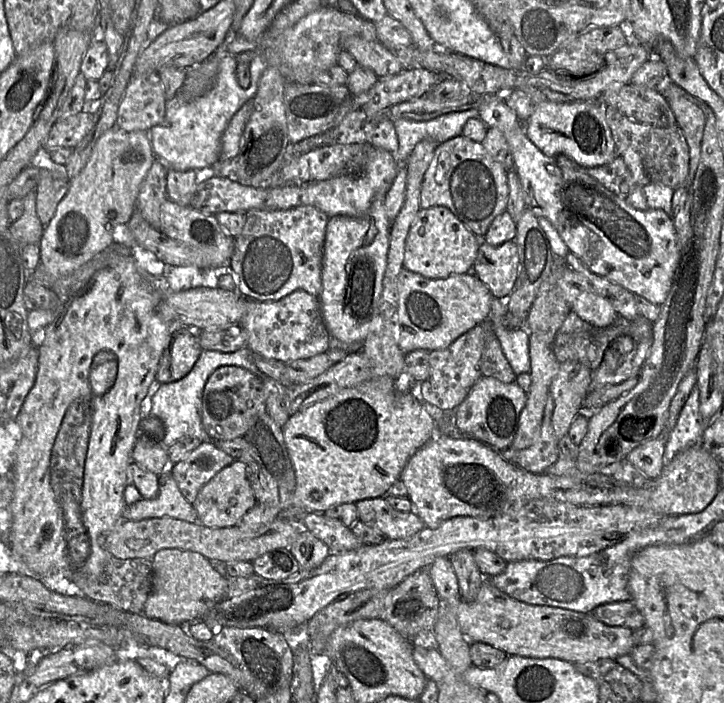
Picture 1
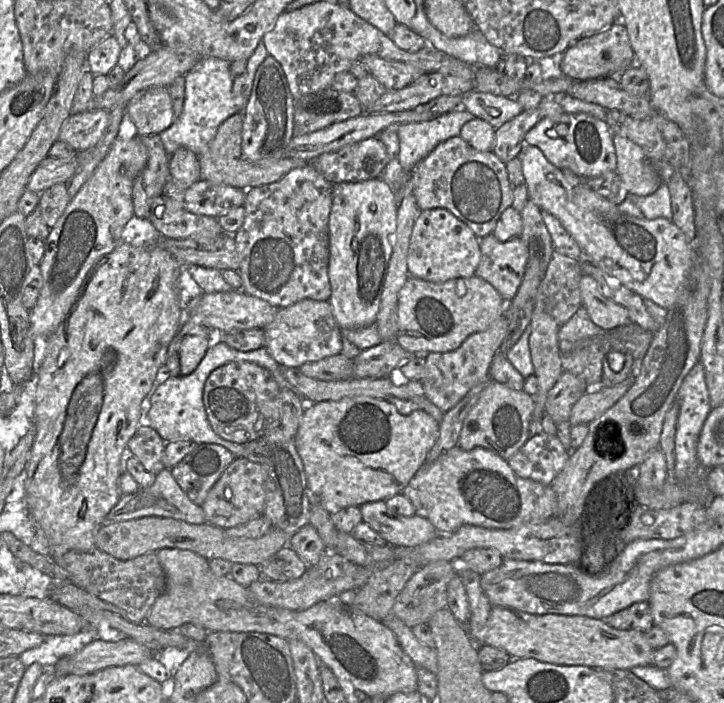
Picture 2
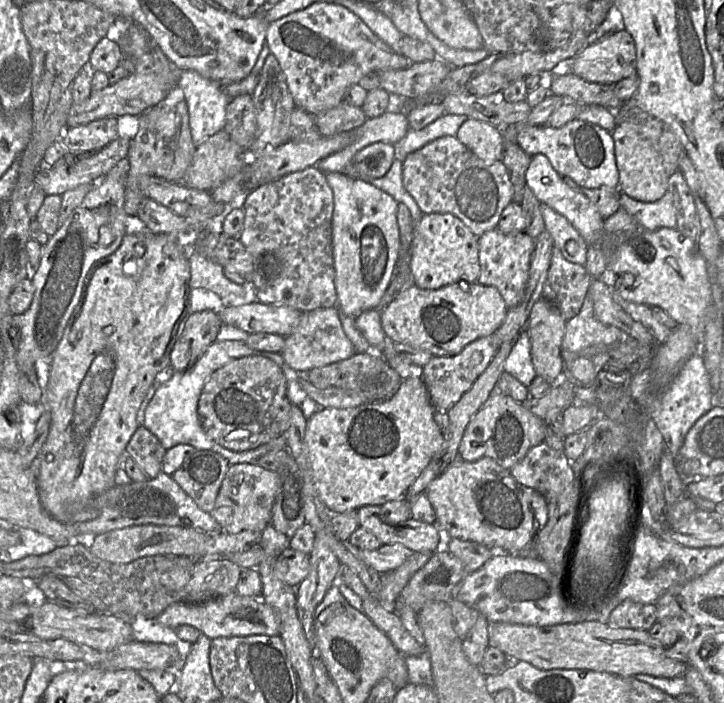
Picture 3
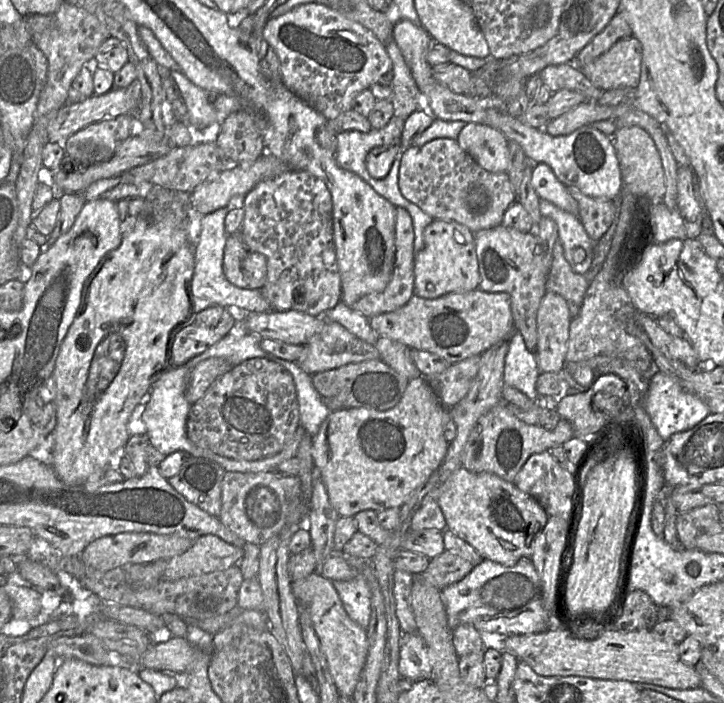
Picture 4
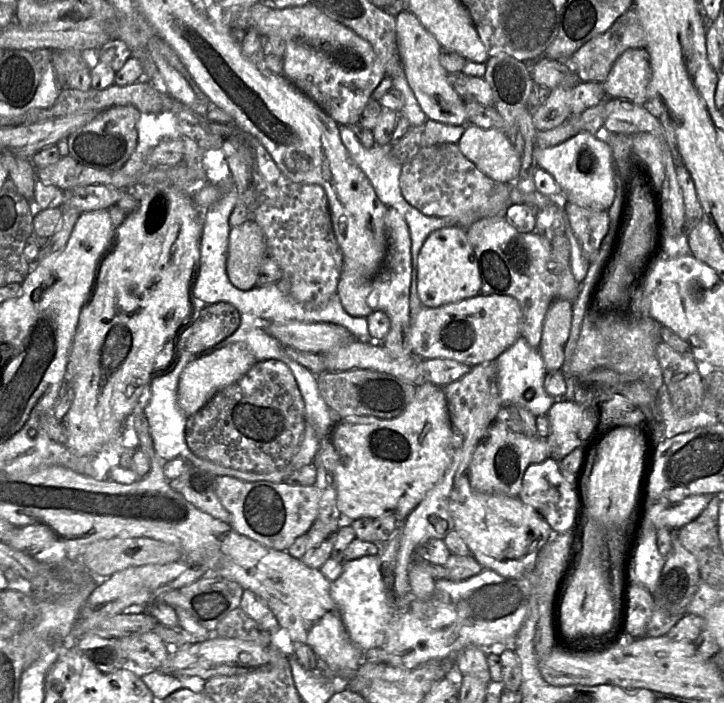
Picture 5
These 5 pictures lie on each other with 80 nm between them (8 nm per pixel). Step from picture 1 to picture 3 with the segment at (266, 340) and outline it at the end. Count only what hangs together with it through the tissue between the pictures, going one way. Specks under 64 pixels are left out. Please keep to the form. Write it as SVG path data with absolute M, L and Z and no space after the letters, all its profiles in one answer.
M337 307L319 308L303 312L294 331L284 338L281 356L285 363L299 374L346 360L355 354L354 347L343 331Z

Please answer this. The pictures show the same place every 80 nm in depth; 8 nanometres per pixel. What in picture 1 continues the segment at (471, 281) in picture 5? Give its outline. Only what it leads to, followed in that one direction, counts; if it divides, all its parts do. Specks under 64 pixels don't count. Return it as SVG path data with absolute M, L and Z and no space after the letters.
M447 207L420 208L406 237L404 267L429 279L443 279L455 274L472 271L480 244L474 235Z

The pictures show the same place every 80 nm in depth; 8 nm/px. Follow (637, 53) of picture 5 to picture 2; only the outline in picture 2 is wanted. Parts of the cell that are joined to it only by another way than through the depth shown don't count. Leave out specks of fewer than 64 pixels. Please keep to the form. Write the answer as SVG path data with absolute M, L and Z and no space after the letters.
M612 24L599 32L578 39L561 54L560 59L562 75L575 81L618 77L635 64L635 55L623 24Z

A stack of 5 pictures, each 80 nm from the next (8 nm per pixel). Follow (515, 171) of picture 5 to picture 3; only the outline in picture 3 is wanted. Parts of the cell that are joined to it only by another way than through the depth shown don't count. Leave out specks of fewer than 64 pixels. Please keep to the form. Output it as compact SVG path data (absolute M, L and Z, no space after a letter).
M468 119L456 138L486 164L493 164L503 158L505 140L501 130L483 121Z

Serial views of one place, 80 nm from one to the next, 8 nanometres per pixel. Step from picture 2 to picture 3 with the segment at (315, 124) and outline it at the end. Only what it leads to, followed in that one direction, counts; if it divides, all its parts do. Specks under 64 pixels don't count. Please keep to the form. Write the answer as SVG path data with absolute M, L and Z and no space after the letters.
M342 101L336 107L315 115L315 123L322 137L361 127L367 120L362 108Z

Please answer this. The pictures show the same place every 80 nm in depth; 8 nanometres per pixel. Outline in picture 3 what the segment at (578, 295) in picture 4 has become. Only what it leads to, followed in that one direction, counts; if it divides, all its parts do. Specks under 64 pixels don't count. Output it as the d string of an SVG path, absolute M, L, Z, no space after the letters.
M553 247L541 297L552 303L568 321L580 312L592 279L584 265L567 261L561 251Z

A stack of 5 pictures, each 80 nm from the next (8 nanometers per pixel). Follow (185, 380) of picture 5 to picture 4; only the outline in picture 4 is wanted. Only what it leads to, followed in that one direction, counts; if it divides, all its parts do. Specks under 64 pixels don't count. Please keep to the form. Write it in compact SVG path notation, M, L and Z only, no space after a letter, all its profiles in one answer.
M208 358L192 370L186 389L186 399L193 405L201 399L209 386L234 366L221 358Z

